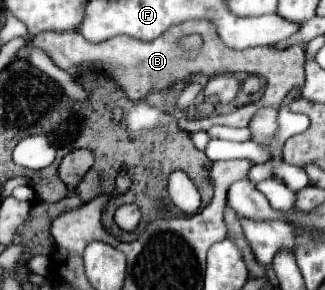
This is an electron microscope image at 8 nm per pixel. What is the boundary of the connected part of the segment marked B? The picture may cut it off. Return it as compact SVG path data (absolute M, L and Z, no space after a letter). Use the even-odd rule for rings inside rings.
M198 19L198 21L184 21L176 27L170 27L164 31L158 39L154 41L138 41L128 35L118 35L112 39L106 39L102 43L90 43L86 41L78 31L44 31L34 37L34 47L42 47L48 51L48 55L54 59L54 63L76 75L80 71L86 71L88 65L96 65L96 69L104 69L104 73L112 73L120 85L124 85L124 93L128 93L130 99L142 99L150 91L160 91L170 87L174 81L186 79L192 73L202 73L202 75L220 75L220 73L248 73L248 75L258 75L266 77L266 93L258 103L252 103L244 109L232 111L228 115L210 115L204 119L182 119L180 127L194 133L194 131L208 131L214 125L228 125L228 127L248 127L252 117L256 115L258 109L262 107L278 107L282 105L284 97L280 97L280 89L302 89L304 85L304 49L300 45L292 45L288 49L276 49L276 47L252 47L244 51L236 51L226 47L212 21L208 19ZM184 35L200 35L202 45L196 51L186 51L180 47L180 37Z

